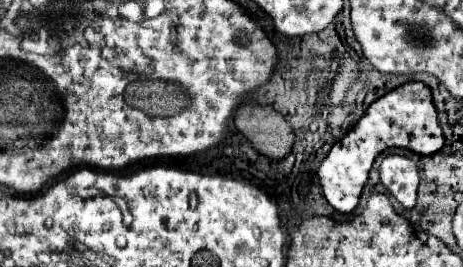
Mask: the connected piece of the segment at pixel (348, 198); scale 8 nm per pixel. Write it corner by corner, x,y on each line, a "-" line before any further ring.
407,82
375,100
349,134
331,148
317,170
323,196
337,212
349,214
359,202
373,160
383,150
401,146
417,154
435,154
443,148
443,142
445,138
437,122
437,110
431,102
431,90
423,82

